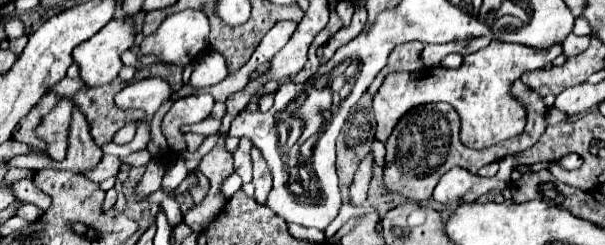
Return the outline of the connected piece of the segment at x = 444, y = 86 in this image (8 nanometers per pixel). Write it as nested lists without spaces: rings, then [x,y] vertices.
[[[493,40],[487,48],[465,56],[459,70],[443,66],[417,70],[417,72],[395,72],[387,74],[381,88],[373,96],[373,114],[377,120],[375,138],[385,142],[397,120],[411,108],[429,102],[449,102],[461,116],[461,142],[467,148],[487,148],[501,140],[517,136],[525,126],[525,108],[511,96],[509,88],[513,80],[521,78],[523,72],[543,68],[563,54],[561,44],[549,46],[549,50],[535,50],[531,46],[505,44]]]

